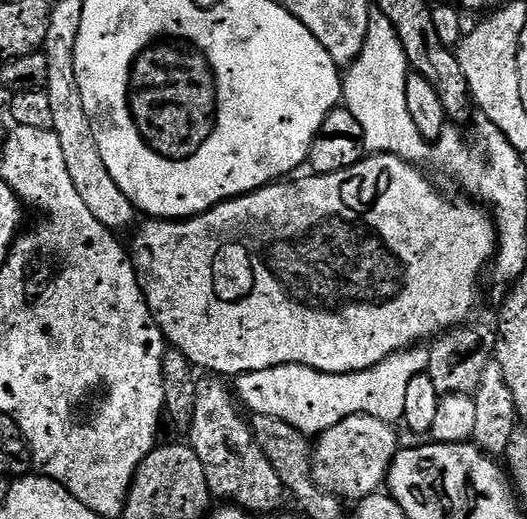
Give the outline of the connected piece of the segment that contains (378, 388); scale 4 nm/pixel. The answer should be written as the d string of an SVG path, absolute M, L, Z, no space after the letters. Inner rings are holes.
M422 348L399 350L366 370L347 374L321 374L319 370L300 364L273 366L260 372L239 374L233 379L232 386L237 401L245 409L247 406L254 416L272 416L284 424L292 424L292 428L307 436L316 436L353 414L367 414L381 422L394 424L401 419L404 410L408 380L426 369L427 351L418 349Z

